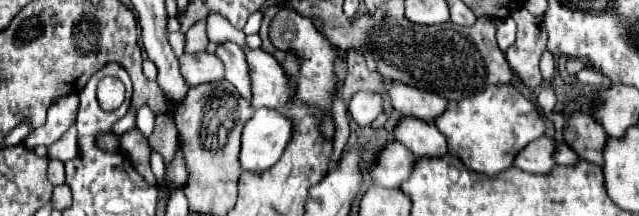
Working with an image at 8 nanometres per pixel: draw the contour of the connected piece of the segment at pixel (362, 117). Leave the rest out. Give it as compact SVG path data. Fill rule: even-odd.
M360 91L350 101L350 115L360 125L370 125L384 111L384 97L372 91Z

